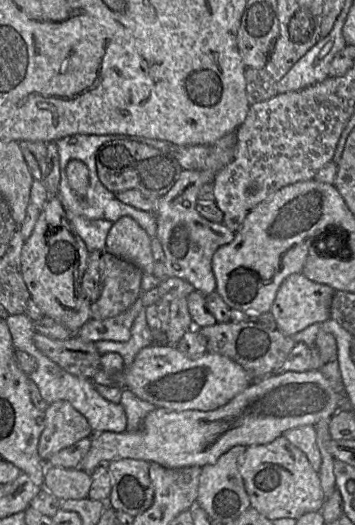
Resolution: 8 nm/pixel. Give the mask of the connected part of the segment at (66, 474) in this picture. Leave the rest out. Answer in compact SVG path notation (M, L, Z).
M48 464L43 475L43 490L59 499L87 499L91 483L91 473L80 468L66 469Z

